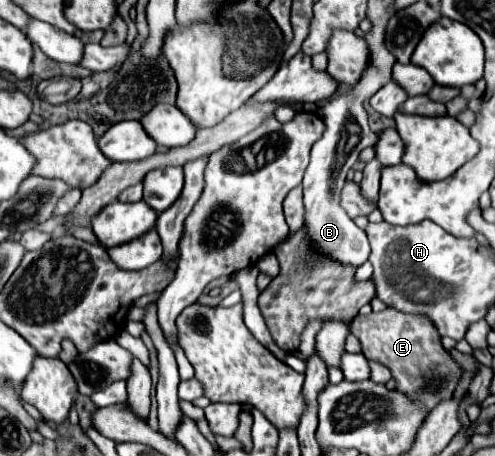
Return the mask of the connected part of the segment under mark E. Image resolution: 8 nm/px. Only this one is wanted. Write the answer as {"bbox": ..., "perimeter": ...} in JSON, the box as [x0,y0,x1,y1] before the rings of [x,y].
{"bbox":[351,308,461,410],"perimeter":[[[387,308],[383,312],[371,312],[369,316],[355,316],[351,320],[351,332],[361,340],[365,358],[389,366],[393,378],[397,380],[397,390],[409,398],[419,400],[433,410],[441,400],[453,396],[461,370],[443,350],[441,338],[429,318]]]}

